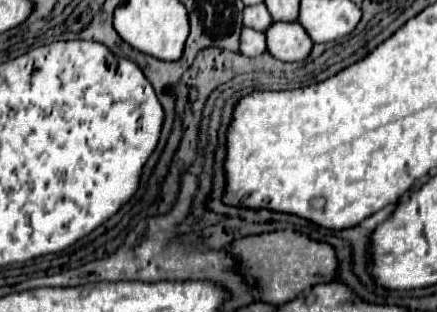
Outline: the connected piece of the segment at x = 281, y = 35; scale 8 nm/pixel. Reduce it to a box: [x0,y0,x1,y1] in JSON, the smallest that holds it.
[268,22,312,62]

